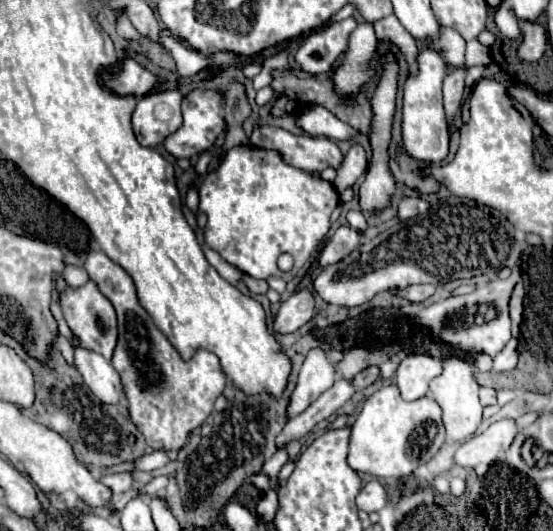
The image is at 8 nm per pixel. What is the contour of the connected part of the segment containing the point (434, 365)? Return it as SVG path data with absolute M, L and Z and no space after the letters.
M407 355L397 369L397 387L405 401L427 395L429 381L441 373L441 361L429 355Z

